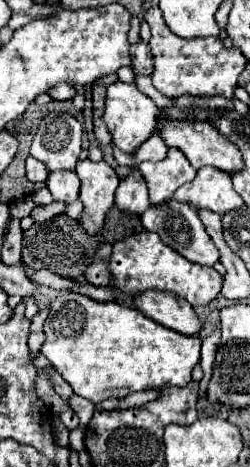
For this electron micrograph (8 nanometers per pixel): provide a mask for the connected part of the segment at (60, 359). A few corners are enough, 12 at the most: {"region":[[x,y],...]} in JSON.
{"region":[[63,291],[41,353],[93,403],[183,387],[201,339]]}

